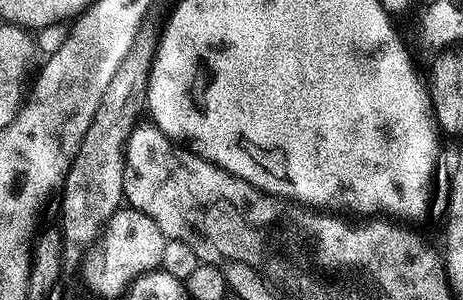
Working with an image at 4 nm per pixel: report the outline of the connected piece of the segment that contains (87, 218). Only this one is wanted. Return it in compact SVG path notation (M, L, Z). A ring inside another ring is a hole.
M146 22L132 38L131 49L120 62L112 82L108 82L108 90L104 90L104 98L100 98L100 106L96 106L92 126L88 126L88 134L84 134L76 158L70 164L66 180L60 189L60 231L67 249L82 250L93 244L112 218L112 214L123 207L126 143L134 129L139 127L141 120L138 119L147 111L148 82L152 62L158 52L159 35L159 25Z

